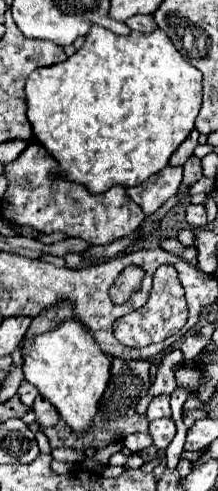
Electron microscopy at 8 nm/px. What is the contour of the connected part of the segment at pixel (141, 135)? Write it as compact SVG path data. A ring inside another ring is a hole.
M93 25L75 55L29 75L25 85L27 119L33 127L33 139L43 143L59 165L55 175L81 183L91 195L101 195L113 185L141 185L169 163L173 151L195 127L195 115L201 109L201 87L201 71L181 57L161 29L153 33L133 31L123 37Z

